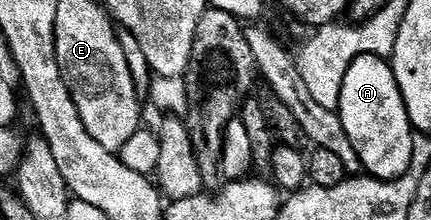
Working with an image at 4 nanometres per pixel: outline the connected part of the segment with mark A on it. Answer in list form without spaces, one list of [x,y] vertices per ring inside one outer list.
[[[361,55],[353,59],[341,87],[337,112],[345,127],[345,135],[349,135],[370,176],[381,181],[396,181],[407,173],[411,168],[415,138],[395,73],[384,58]]]

